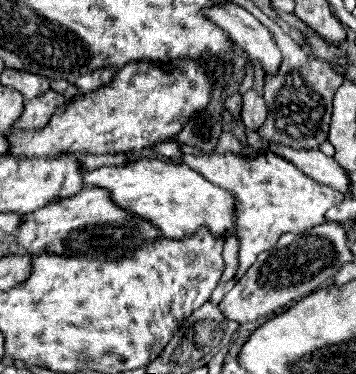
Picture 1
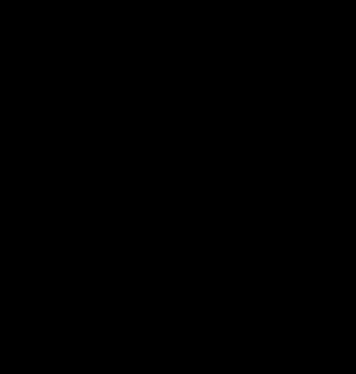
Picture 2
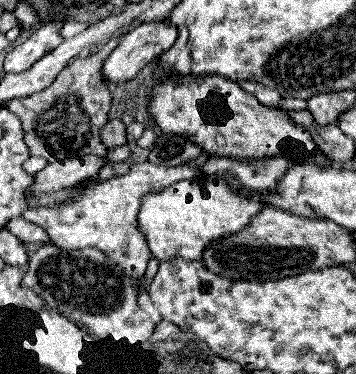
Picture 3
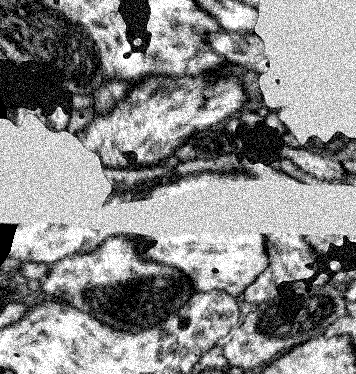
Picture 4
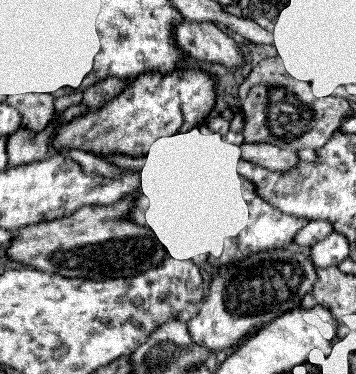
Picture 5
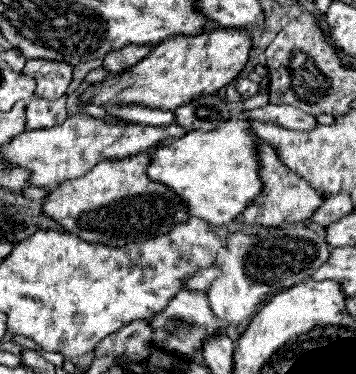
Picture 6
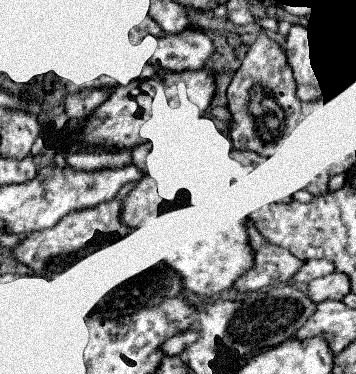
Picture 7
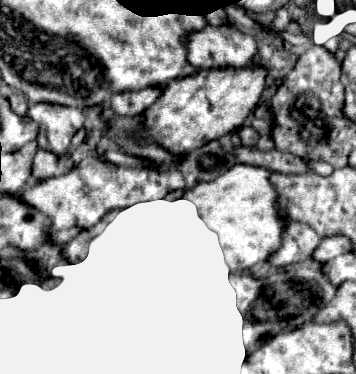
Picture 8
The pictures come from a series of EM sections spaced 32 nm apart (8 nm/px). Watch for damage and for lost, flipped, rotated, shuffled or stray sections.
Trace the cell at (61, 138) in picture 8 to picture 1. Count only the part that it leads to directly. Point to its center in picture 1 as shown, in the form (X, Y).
(30, 85)

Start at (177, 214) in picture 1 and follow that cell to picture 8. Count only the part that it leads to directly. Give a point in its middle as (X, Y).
(236, 218)

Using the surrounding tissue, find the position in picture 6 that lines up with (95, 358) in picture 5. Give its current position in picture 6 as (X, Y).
(108, 325)

